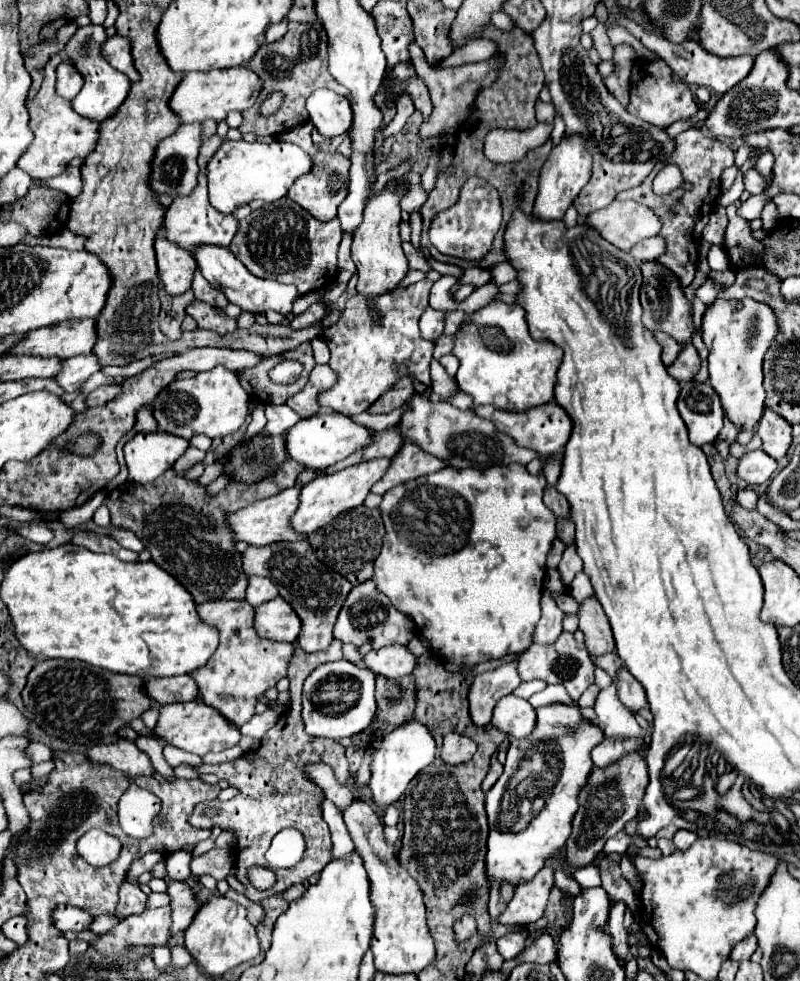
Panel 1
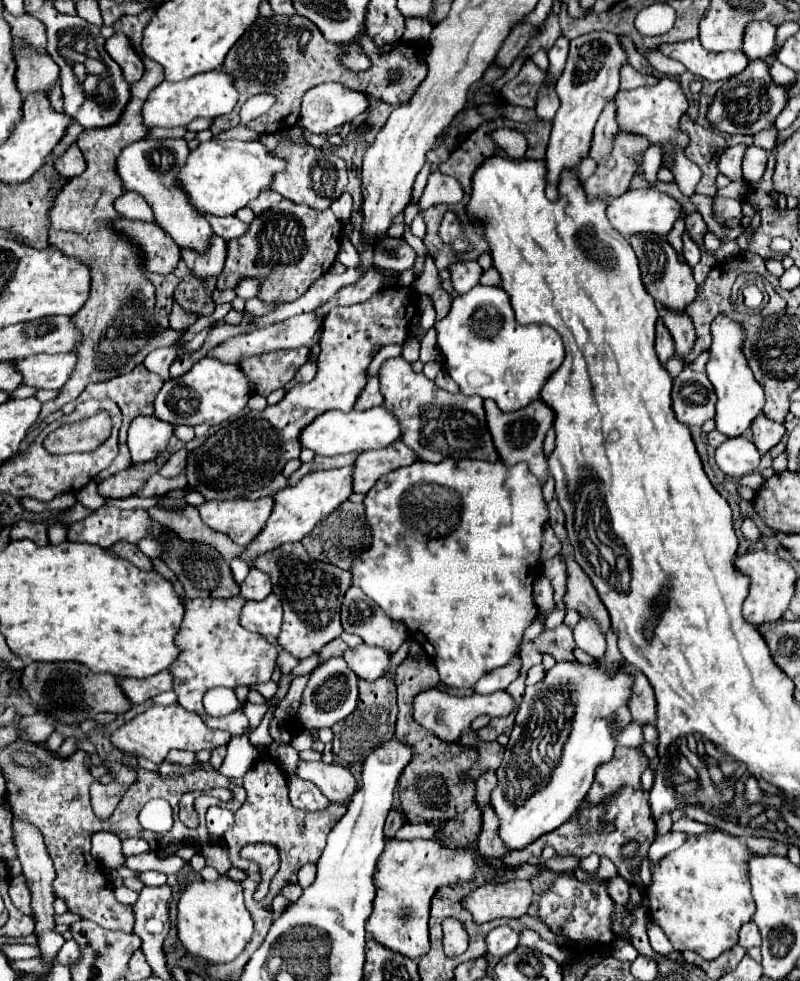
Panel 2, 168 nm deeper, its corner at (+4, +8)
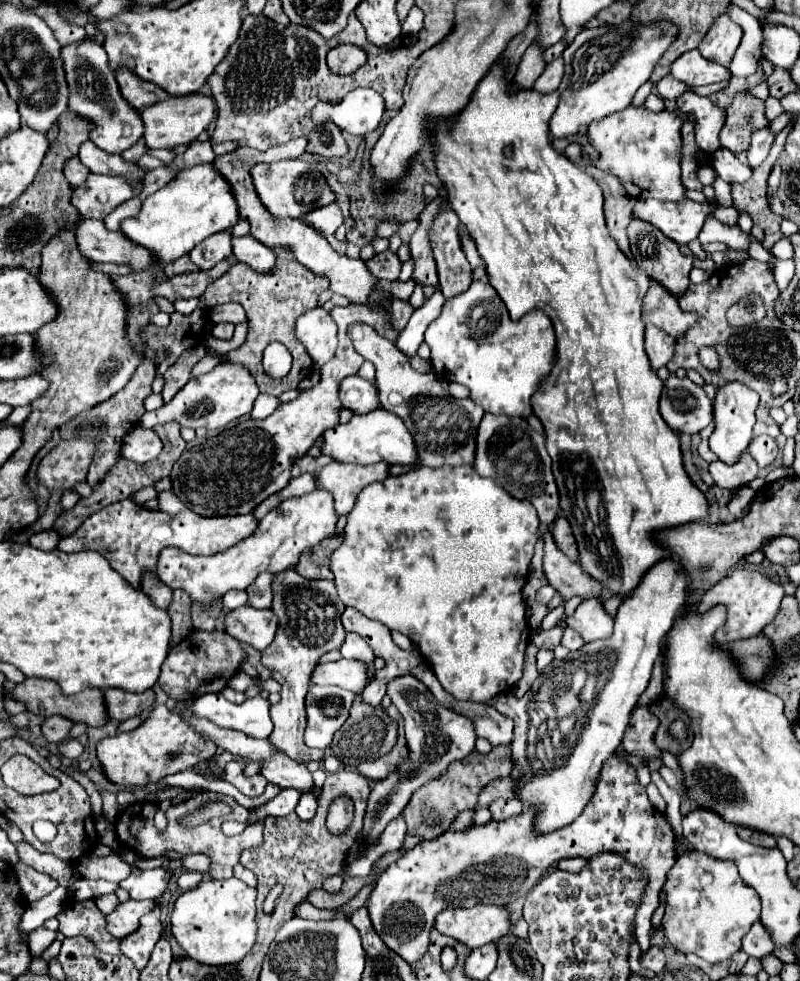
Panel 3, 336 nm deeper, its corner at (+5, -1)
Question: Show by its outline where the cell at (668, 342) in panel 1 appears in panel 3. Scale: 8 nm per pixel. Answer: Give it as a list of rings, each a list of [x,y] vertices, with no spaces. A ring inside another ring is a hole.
[[[647,325],[647,331],[645,331],[645,351],[649,355],[653,371],[657,371],[659,367],[665,367],[673,359],[675,341],[669,335],[661,333],[661,329],[657,329],[655,325]]]

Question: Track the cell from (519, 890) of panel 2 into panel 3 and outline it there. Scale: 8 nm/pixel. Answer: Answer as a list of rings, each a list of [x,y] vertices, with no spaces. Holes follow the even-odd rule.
[[[477,905],[477,907],[455,907],[443,909],[435,927],[453,939],[463,941],[467,947],[475,949],[485,943],[501,939],[511,931],[511,913],[507,905]]]

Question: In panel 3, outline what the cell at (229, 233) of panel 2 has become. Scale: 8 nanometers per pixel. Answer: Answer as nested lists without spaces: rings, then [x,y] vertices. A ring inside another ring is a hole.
[[[231,235],[231,245],[237,261],[255,267],[255,271],[263,273],[275,265],[275,255],[271,253],[271,249],[251,235],[243,235],[243,237]]]

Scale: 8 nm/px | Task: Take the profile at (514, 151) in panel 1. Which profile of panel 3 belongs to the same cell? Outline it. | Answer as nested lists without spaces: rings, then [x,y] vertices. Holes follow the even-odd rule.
[[[555,59],[551,63],[547,63],[543,75],[535,81],[535,91],[541,93],[541,95],[549,95],[549,93],[555,93],[561,85],[561,79],[563,79],[563,59]]]

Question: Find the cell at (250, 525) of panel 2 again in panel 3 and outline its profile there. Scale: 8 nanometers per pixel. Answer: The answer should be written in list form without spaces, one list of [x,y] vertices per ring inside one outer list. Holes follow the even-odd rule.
[[[131,499],[111,503],[101,511],[87,517],[87,521],[77,529],[77,533],[63,537],[59,541],[61,551],[97,551],[101,553],[111,567],[123,575],[131,585],[139,587],[141,569],[153,569],[157,563],[157,553],[163,547],[179,547],[191,555],[215,555],[227,551],[241,543],[245,537],[253,535],[257,529],[257,517],[235,515],[235,517],[201,517],[191,509],[185,509],[181,515],[169,517],[163,511],[147,511],[143,505],[133,503]]]

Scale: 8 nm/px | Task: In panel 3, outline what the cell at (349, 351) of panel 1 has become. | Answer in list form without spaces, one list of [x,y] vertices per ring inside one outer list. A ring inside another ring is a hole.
[[[353,303],[347,307],[335,307],[329,311],[329,315],[339,327],[339,347],[335,357],[321,367],[321,381],[315,387],[299,393],[297,399],[289,403],[281,403],[263,421],[251,417],[239,419],[233,427],[225,429],[223,433],[183,451],[181,457],[175,461],[171,471],[173,491],[185,505],[189,505],[191,511],[203,517],[245,515],[251,513],[269,495],[281,491],[289,483],[291,461],[295,457],[303,457],[305,451],[323,435],[325,429],[339,423],[341,381],[349,375],[357,375],[361,363],[365,361],[353,349],[353,343],[347,335],[347,325],[367,323],[389,341],[395,341],[399,337],[399,331],[393,327],[389,319],[389,311],[383,307],[377,309]]]

